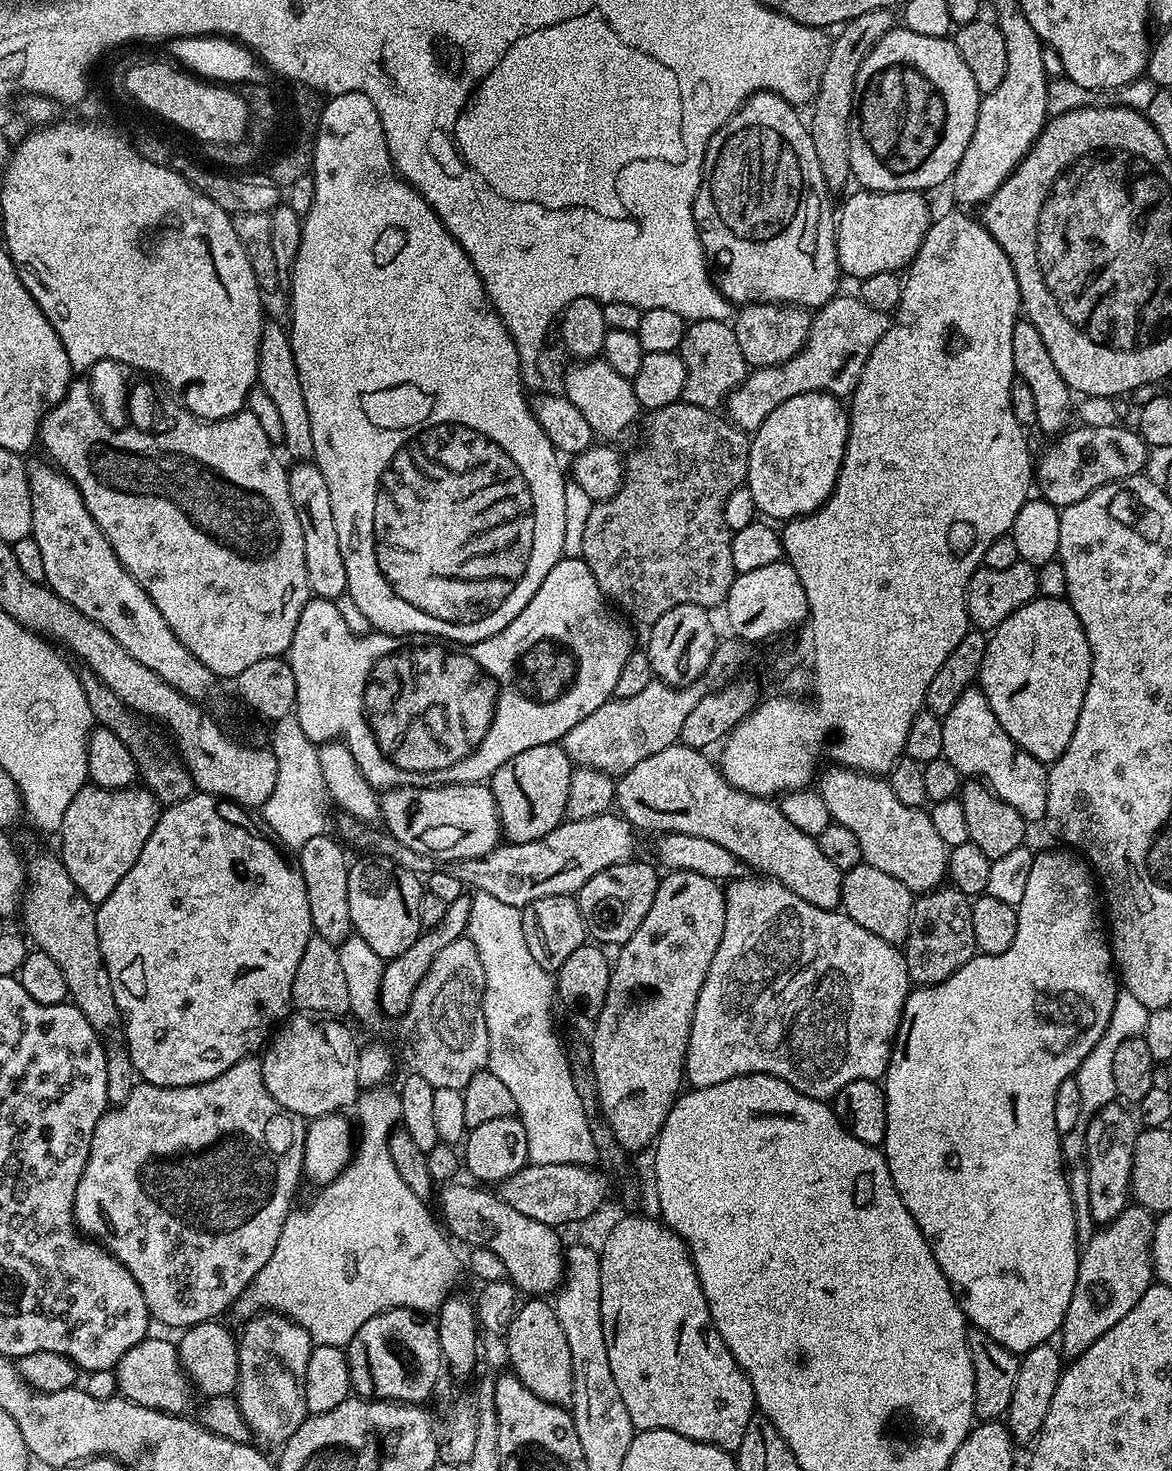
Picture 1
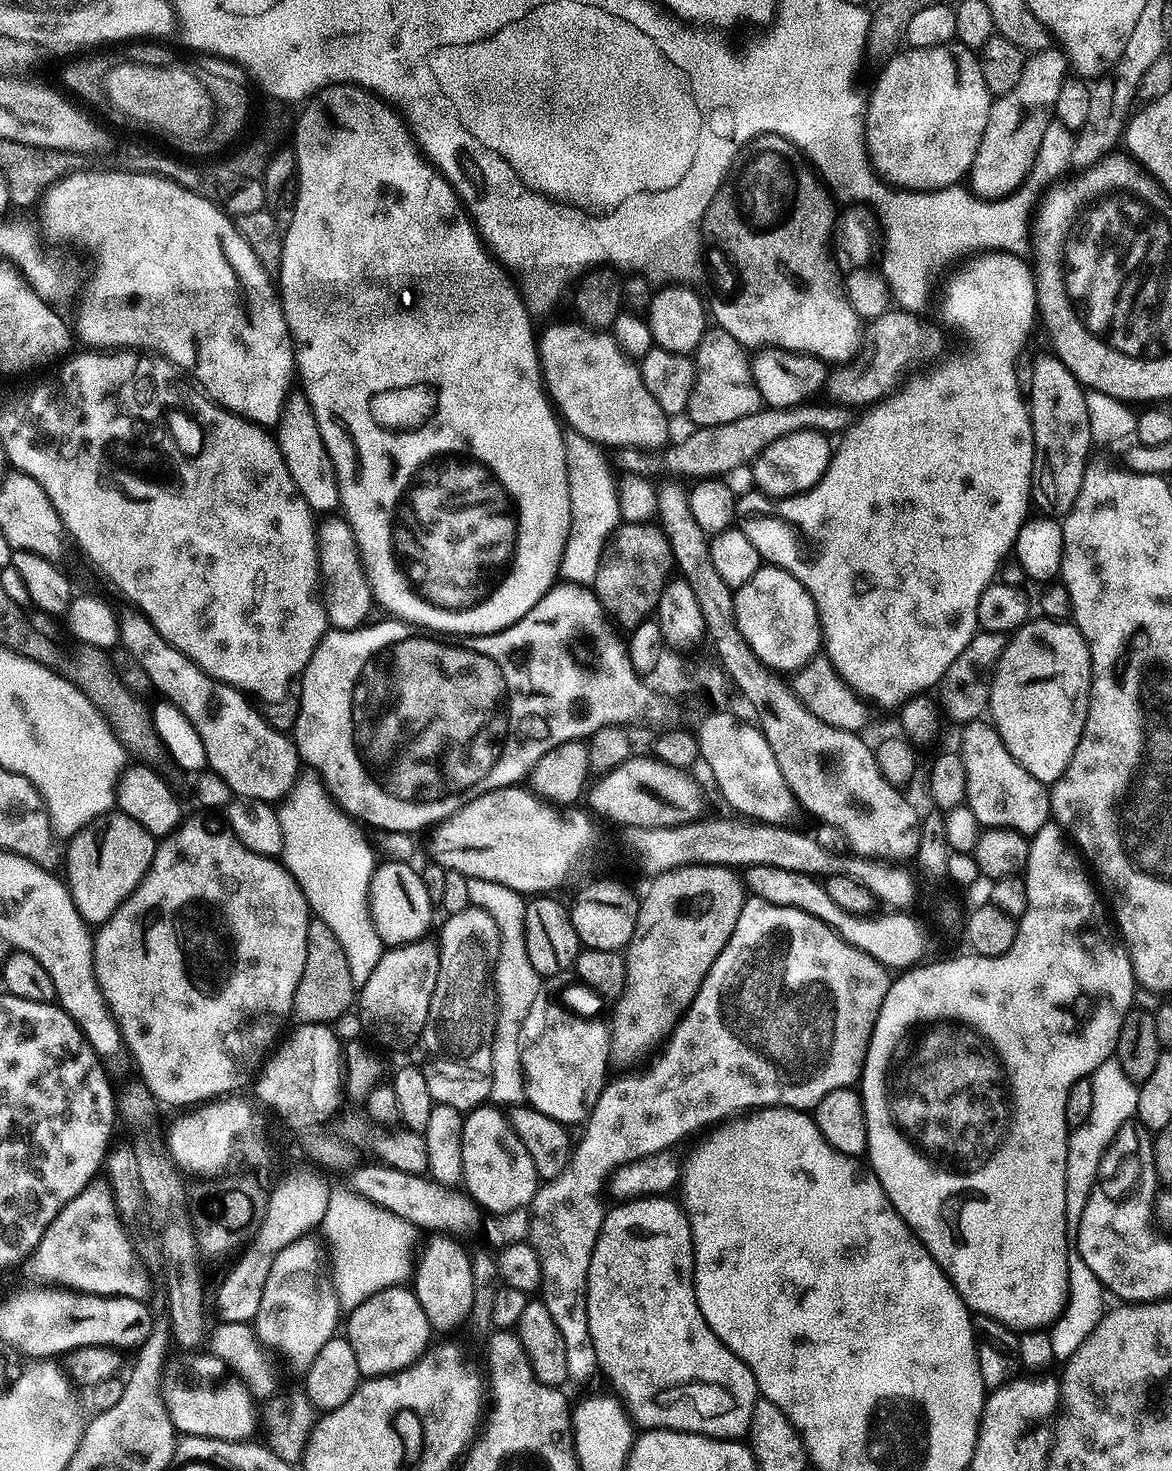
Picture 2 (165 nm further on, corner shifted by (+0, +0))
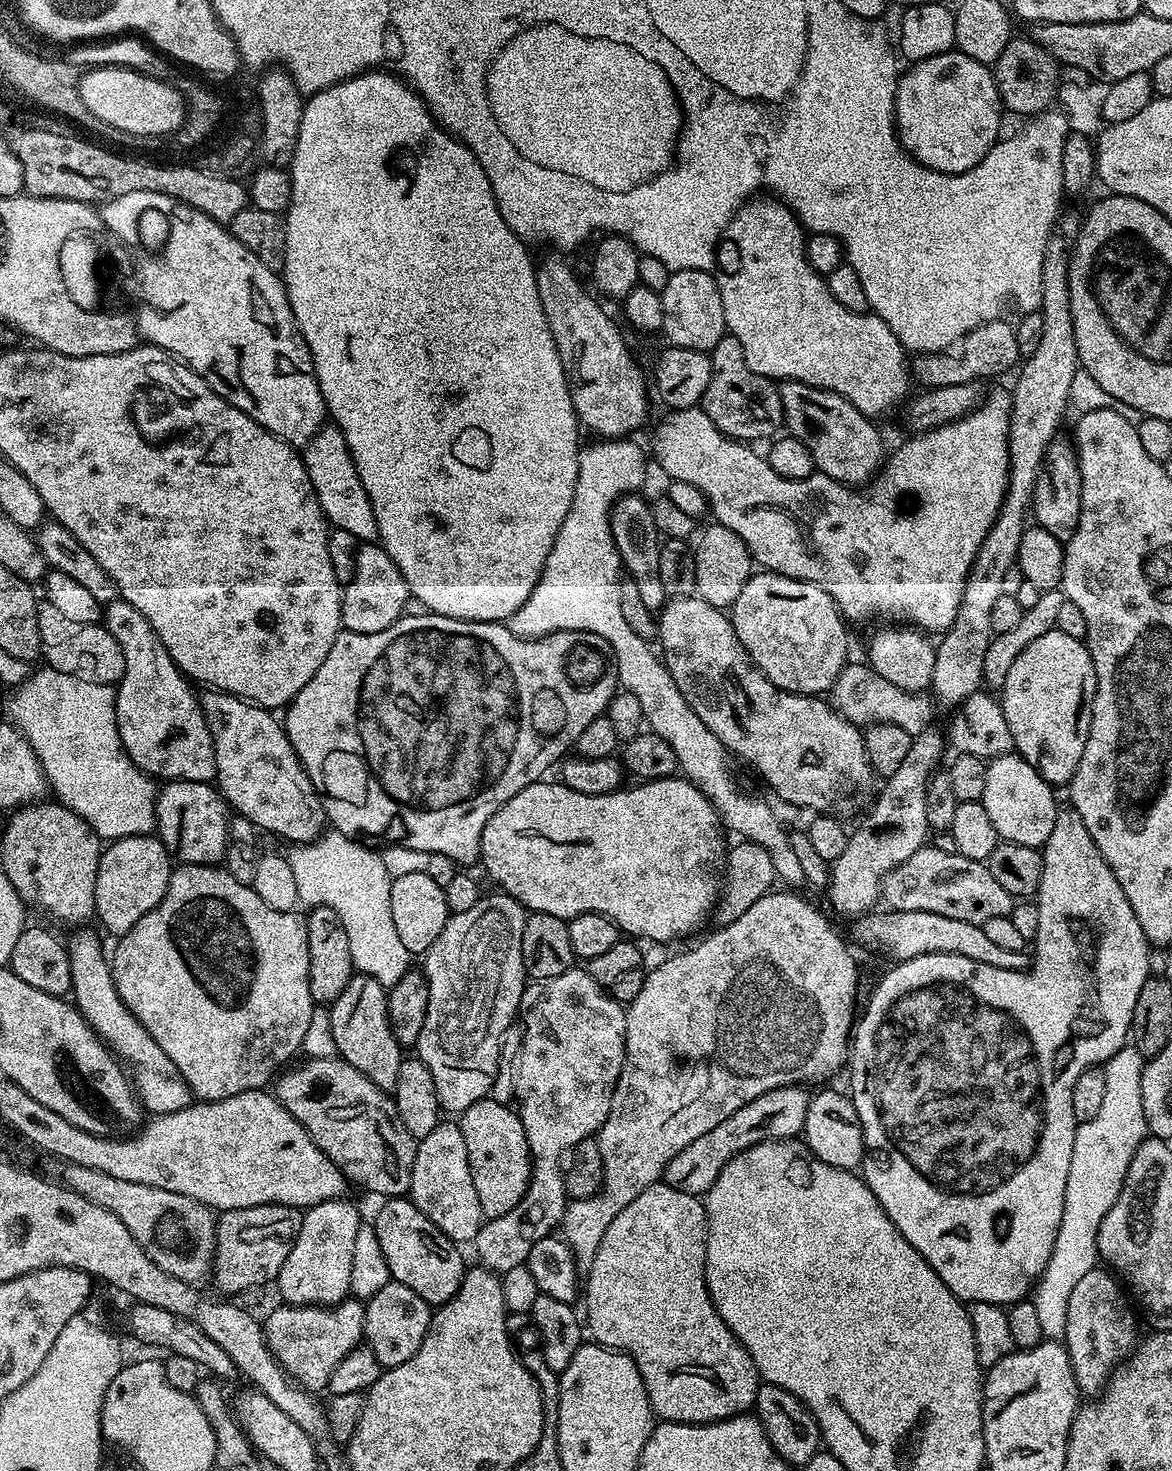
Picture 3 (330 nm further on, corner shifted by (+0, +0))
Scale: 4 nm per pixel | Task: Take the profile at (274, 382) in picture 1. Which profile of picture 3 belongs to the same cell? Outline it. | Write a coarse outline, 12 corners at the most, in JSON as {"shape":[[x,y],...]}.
{"shape":[[328,422],[302,449],[333,529],[372,542],[378,526],[344,435]]}

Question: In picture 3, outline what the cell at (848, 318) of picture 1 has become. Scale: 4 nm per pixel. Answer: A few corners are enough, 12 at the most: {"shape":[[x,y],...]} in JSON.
{"shape":[[1007,319],[979,324],[910,372],[929,389],[984,382],[1021,359]]}

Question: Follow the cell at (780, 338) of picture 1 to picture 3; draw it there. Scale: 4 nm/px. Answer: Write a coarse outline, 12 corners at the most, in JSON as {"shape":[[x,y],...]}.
{"shape":[[797,380],[784,428],[819,475],[864,486],[884,440],[849,400]]}

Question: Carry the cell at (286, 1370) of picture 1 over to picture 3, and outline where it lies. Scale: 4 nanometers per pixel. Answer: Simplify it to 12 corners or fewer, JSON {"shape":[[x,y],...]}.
{"shape":[[307,1209],[274,1284],[288,1306],[350,1292],[360,1212]]}

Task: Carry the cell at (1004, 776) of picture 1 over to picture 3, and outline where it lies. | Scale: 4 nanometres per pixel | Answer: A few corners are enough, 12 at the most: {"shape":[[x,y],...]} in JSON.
{"shape":[[1019,754],[987,761],[1001,841],[1043,849],[1058,803]]}

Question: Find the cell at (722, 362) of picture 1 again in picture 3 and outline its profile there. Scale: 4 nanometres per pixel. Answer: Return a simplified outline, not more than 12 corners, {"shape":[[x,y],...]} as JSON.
{"shape":[[742,342],[710,355],[706,418],[741,442],[784,428],[779,387],[746,366]]}

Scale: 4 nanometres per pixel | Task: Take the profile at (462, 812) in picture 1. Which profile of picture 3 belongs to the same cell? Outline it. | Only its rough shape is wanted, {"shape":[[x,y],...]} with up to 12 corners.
{"shape":[[687,778],[526,786],[479,863],[529,913],[664,944],[713,915],[716,807]]}

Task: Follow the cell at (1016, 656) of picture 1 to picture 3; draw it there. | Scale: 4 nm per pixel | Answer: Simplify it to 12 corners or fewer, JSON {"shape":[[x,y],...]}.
{"shape":[[1053,630],[998,692],[1047,784],[1082,762],[1095,697],[1083,640]]}

